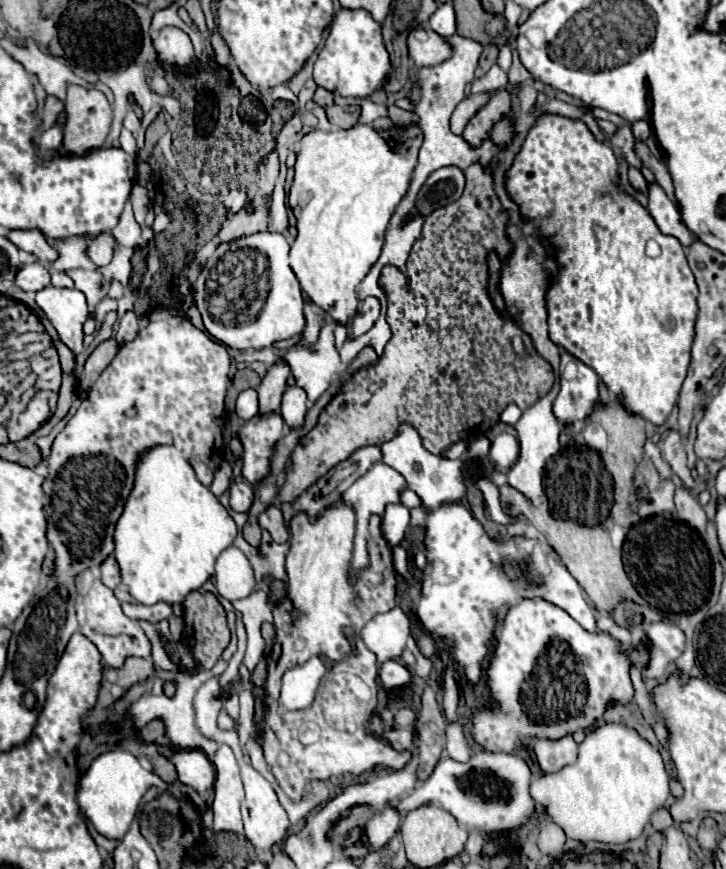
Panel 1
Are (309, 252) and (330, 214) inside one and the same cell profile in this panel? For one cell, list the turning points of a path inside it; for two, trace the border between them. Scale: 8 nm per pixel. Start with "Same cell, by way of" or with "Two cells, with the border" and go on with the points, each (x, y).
Same cell, by way of (305, 250)

